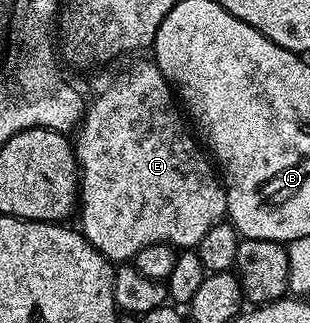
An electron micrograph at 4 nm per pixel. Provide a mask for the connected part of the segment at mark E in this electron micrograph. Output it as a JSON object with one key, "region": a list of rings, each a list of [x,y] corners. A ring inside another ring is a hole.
{"region":[[[147,59],[147,61],[137,62],[128,73],[121,74],[92,105],[90,102],[86,106],[83,120],[79,122],[77,132],[73,137],[73,148],[81,174],[81,200],[77,205],[78,228],[84,239],[94,249],[101,251],[101,255],[105,255],[107,260],[112,263],[130,262],[139,251],[145,251],[150,245],[168,244],[179,251],[194,250],[201,243],[201,239],[205,239],[205,235],[209,235],[209,231],[227,217],[227,190],[223,188],[220,174],[217,172],[212,158],[201,148],[196,134],[189,128],[170,83],[161,75],[154,60]]]}

